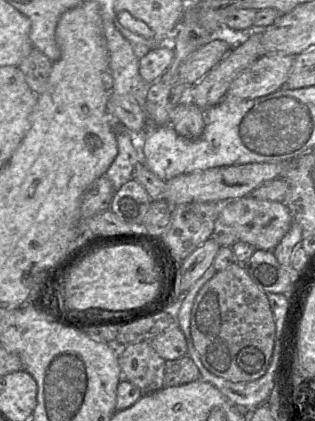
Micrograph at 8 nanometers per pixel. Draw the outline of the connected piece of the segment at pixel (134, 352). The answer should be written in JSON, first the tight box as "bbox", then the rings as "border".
{"bbox":[118,341,166,394],"border":[[[150,341],[132,343],[118,349],[122,379],[137,386],[143,394],[164,387],[166,360],[158,355]]]}

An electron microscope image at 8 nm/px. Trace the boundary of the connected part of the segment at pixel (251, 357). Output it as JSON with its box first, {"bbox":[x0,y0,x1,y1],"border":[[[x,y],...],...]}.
{"bbox":[191,263,275,382],"border":[[[234,263],[216,274],[199,290],[191,310],[191,337],[204,367],[225,380],[251,382],[262,377],[270,364],[274,349],[275,322],[267,298],[241,263]]]}

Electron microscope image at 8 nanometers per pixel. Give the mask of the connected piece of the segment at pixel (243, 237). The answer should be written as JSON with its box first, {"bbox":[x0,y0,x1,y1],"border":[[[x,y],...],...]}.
{"bbox":[215,196,292,250],"border":[[[246,196],[221,204],[215,231],[232,231],[240,241],[256,249],[273,250],[290,229],[292,215],[283,202],[268,201]]]}

